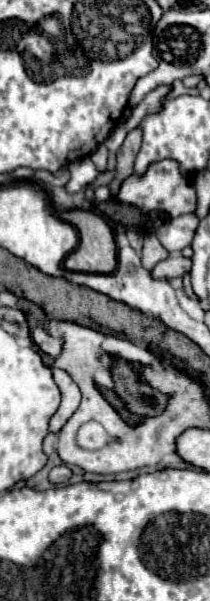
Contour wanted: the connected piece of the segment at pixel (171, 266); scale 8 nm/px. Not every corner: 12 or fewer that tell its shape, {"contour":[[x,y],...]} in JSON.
{"contour":[[173,254],[159,262],[155,278],[177,278],[191,270],[191,258]]}

